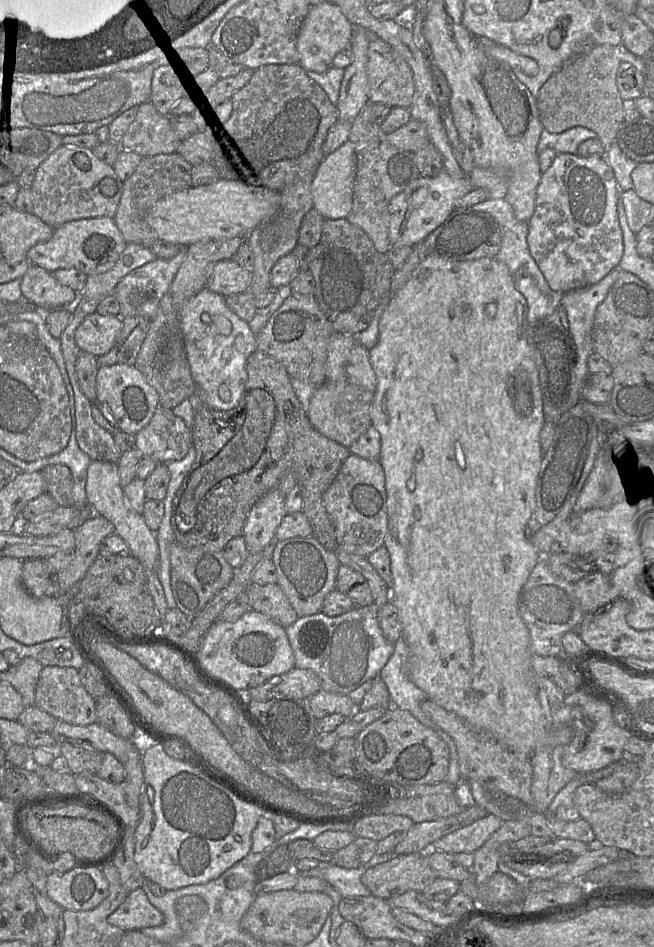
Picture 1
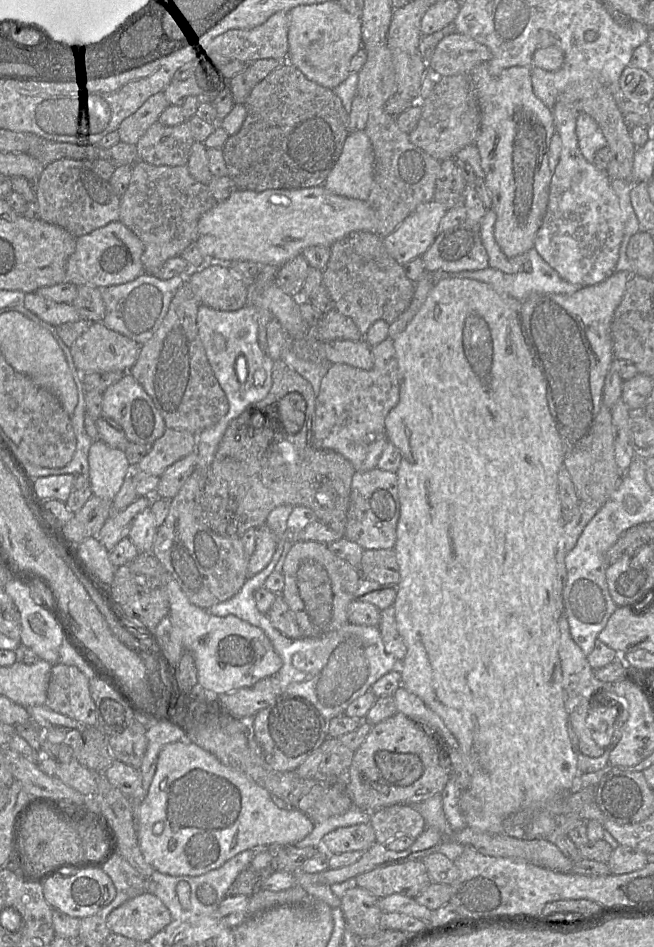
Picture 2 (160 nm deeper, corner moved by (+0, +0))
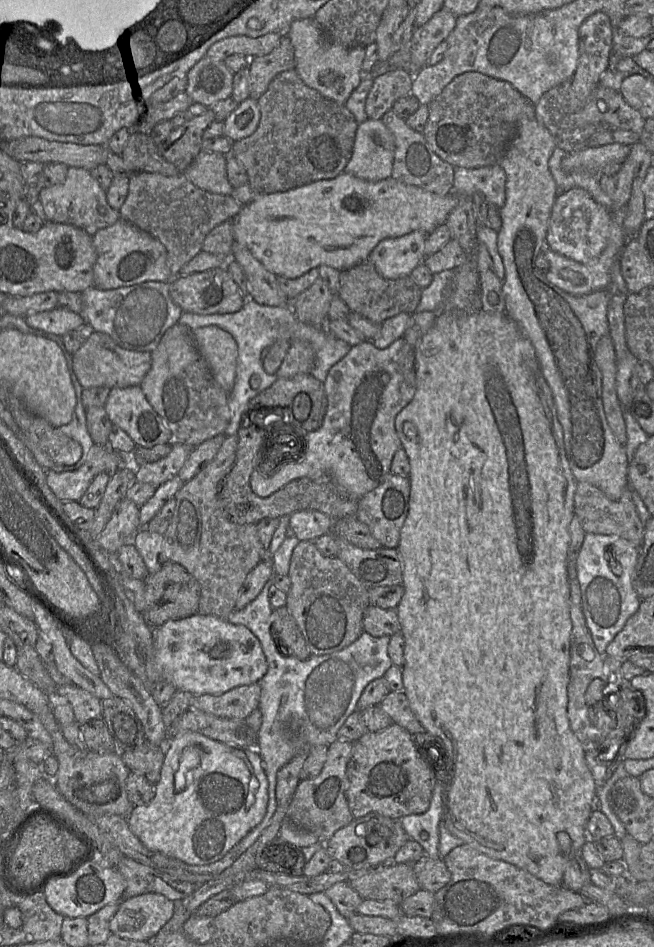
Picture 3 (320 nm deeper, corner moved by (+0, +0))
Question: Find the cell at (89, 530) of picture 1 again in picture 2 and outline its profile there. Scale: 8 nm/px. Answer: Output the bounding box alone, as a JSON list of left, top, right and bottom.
[97,495,154,551]

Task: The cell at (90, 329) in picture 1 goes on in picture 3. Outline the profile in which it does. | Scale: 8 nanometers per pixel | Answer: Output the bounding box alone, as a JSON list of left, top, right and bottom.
[71,331,151,389]

